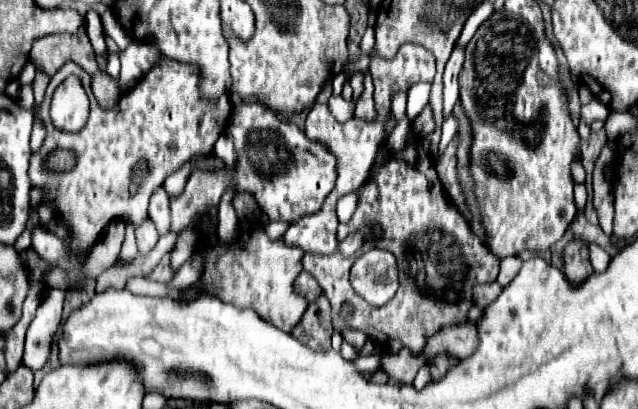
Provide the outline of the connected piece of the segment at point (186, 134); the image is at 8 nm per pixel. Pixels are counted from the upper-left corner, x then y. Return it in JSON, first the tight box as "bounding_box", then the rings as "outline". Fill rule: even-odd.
{"bounding_box":[30,56,228,256],"outline":[[[160,56],[160,62],[146,72],[140,82],[124,94],[118,104],[110,110],[102,110],[90,86],[90,74],[82,74],[84,88],[90,98],[90,118],[88,124],[76,132],[66,134],[58,132],[46,118],[48,106],[52,100],[54,88],[68,77],[82,70],[76,62],[66,62],[56,76],[50,80],[42,104],[34,106],[34,114],[42,118],[42,126],[46,126],[46,142],[40,146],[38,154],[30,158],[30,184],[32,188],[42,188],[46,194],[44,204],[52,204],[56,218],[66,226],[64,246],[76,256],[94,246],[100,232],[112,218],[126,216],[134,224],[142,224],[148,214],[150,194],[162,186],[162,182],[176,172],[190,156],[206,154],[212,150],[214,142],[224,130],[228,118],[228,98],[218,104],[206,104],[200,98],[198,78],[200,68],[188,62],[178,62],[168,56]],[[54,148],[68,148],[78,154],[78,162],[70,172],[62,174],[46,174],[42,172],[42,156],[52,152]],[[138,158],[146,158],[152,164],[152,176],[142,184],[138,194],[130,196],[130,168]]]}

